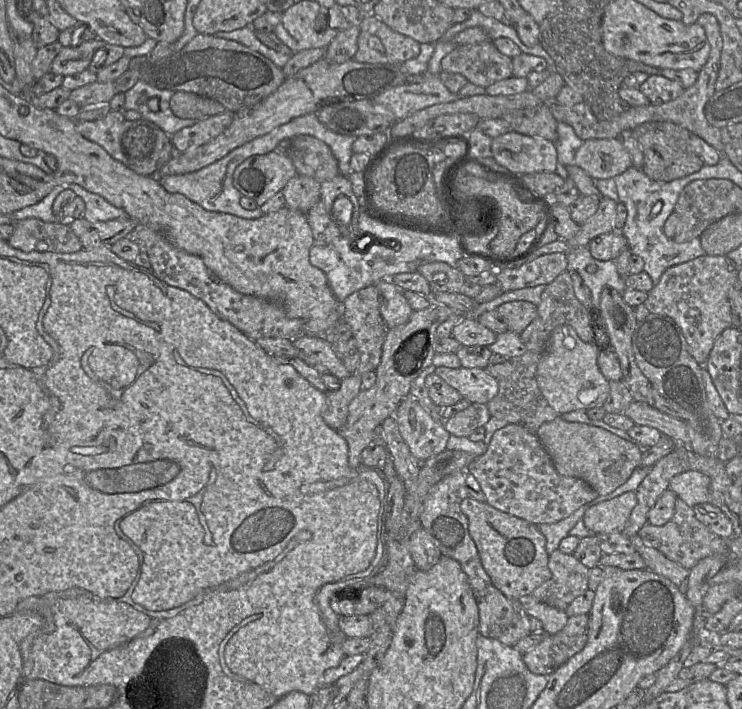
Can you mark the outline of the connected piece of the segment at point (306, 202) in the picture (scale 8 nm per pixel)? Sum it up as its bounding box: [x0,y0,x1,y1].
[282,174,321,214]

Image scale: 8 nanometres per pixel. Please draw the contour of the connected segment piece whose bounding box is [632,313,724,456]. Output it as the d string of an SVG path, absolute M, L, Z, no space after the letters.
M649 313L644 320L637 322L632 336L632 349L638 367L652 387L658 390L688 425L690 436L688 447L702 456L718 456L720 454L720 442L724 438L721 421L710 409L702 378L702 366L689 354L686 340L677 323L665 314Z

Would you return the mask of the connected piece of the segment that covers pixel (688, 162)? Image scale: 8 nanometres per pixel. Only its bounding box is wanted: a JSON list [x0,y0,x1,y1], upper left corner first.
[632,121,704,182]

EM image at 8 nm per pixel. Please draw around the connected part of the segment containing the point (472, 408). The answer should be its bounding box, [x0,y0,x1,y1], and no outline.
[444,403,490,437]

